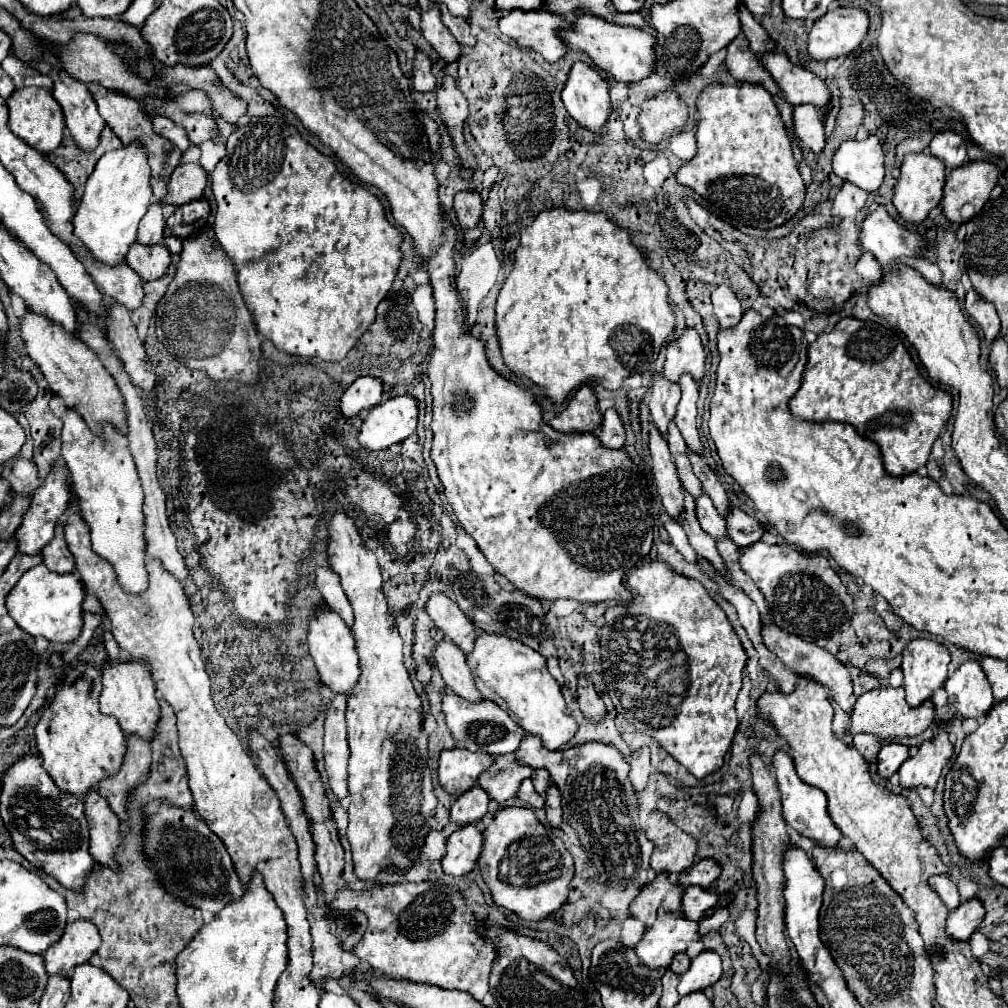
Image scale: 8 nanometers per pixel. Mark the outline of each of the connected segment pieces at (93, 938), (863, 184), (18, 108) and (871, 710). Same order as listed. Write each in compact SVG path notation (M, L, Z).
M90 920L68 922L60 940L54 942L44 954L48 974L70 976L78 964L88 962L98 946L100 934Z
M868 136L866 140L842 142L834 152L832 170L844 182L852 182L866 192L878 190L884 178L884 154L880 140L876 136Z
M36 86L20 88L20 90L14 90L14 94L6 102L8 102L8 112L10 112L8 128L18 138L22 138L26 144L30 144L34 150L42 154L50 154L60 146L64 138L64 116L62 116L60 104L54 100L50 90L36 88Z
M880 686L880 688L864 692L856 700L854 710L850 714L850 726L848 726L846 732L848 734L866 732L866 734L878 736L880 740L890 742L894 738L906 738L906 736L918 736L918 734L922 734L930 726L932 718L934 718L934 708L932 708L930 700L926 700L922 706L910 708L910 706L906 706L906 700L904 700L904 694L902 694L900 688Z

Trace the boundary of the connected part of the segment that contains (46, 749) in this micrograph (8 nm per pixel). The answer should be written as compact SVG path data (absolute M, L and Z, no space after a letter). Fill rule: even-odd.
M62 654L48 656L48 666L58 672L56 694L48 708L44 708L34 734L42 756L44 770L54 778L56 786L74 796L84 796L106 774L114 774L122 764L126 752L126 736L118 722L98 710L98 696L102 690L100 672L92 664L68 666Z

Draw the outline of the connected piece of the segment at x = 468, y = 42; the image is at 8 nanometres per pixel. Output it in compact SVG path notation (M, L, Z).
M456 18L456 20L448 22L448 28L450 28L452 36L458 40L458 44L462 44L462 46L474 46L476 44L476 38L470 34L470 26L464 18Z

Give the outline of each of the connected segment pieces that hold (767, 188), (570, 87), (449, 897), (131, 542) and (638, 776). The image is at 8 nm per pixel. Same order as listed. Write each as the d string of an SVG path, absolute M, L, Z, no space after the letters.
M750 82L708 84L696 100L696 110L700 114L696 126L698 152L690 162L680 166L678 182L688 188L694 188L696 194L710 200L712 204L720 204L718 208L728 210L730 214L758 216L756 228L768 230L790 220L804 202L806 186L794 162L792 144L786 134L786 126L780 118L780 112L772 100L772 94L764 86Z
M576 62L562 90L568 114L590 132L598 132L612 112L608 82L588 64Z
M398 882L398 884L378 884L372 890L352 890L352 888L342 888L336 892L336 898L328 908L328 916L332 920L334 914L346 912L346 910L360 910L368 916L368 930L362 936L362 940L354 946L352 954L370 966L374 966L378 972L386 976L396 976L404 978L410 982L424 982L424 984L434 984L446 990L464 990L470 992L476 1000L482 1000L488 994L488 974L490 966L496 958L494 946L484 942L484 938L478 934L476 926L478 920L472 914L472 910L464 904L462 896L454 894L448 886L438 884L438 882Z
M66 410L62 422L62 458L70 470L80 518L90 528L92 550L114 566L122 590L140 596L148 590L144 540L146 516L142 510L144 492L136 474L134 460L130 458L126 436L106 426L106 440L100 440L90 432L86 422L74 410Z
M638 748L630 756L630 782L636 792L642 792L650 776L650 750Z

